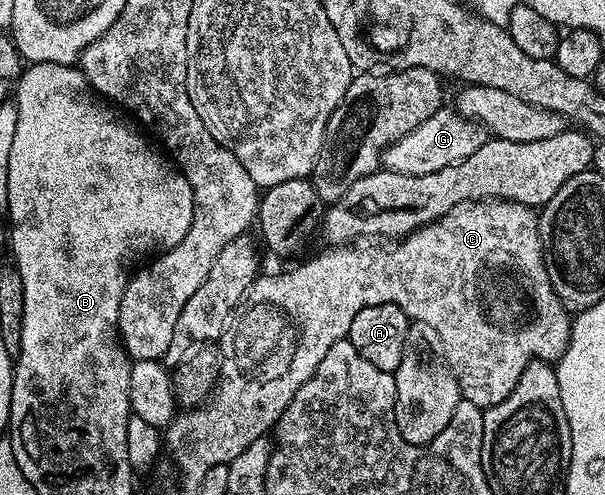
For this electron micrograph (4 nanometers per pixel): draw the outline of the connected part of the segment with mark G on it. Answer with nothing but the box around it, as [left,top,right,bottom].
[382,108,489,176]

